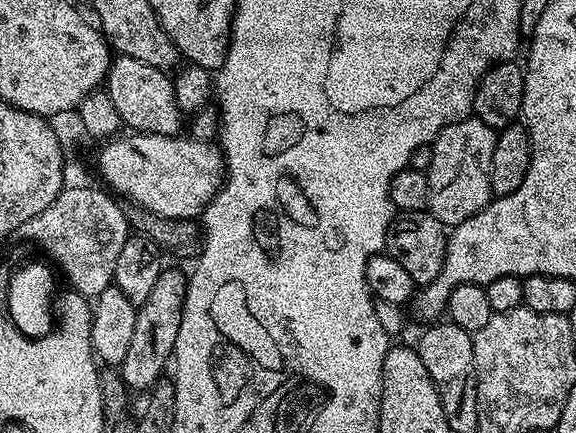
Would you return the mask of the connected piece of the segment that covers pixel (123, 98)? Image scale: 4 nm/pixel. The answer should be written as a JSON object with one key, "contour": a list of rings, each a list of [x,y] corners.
{"contour":[[[119,55],[111,60],[105,90],[109,101],[113,101],[113,106],[117,108],[124,128],[145,135],[180,134],[179,126],[185,123],[185,116],[177,105],[175,85],[168,72],[145,65],[145,61],[137,61],[128,55]]]}

